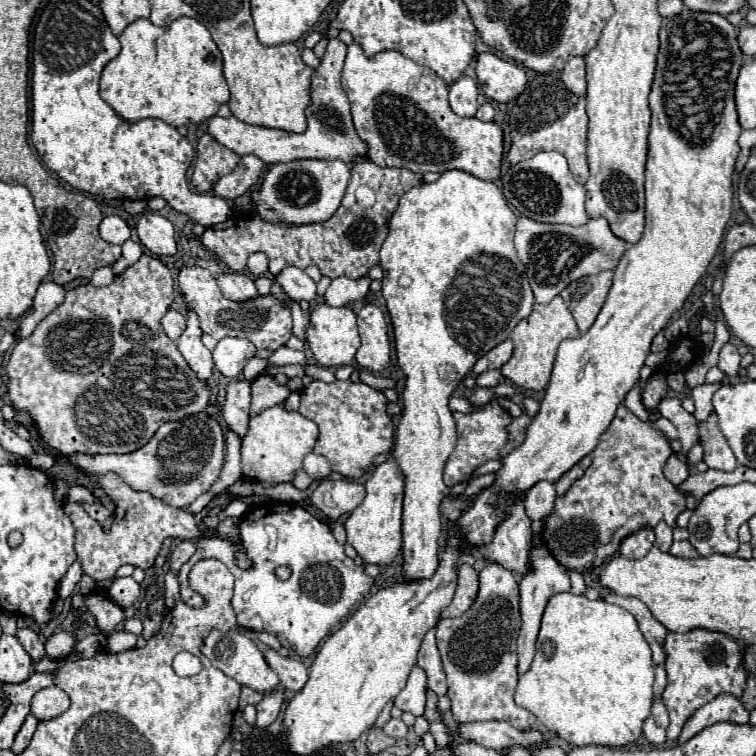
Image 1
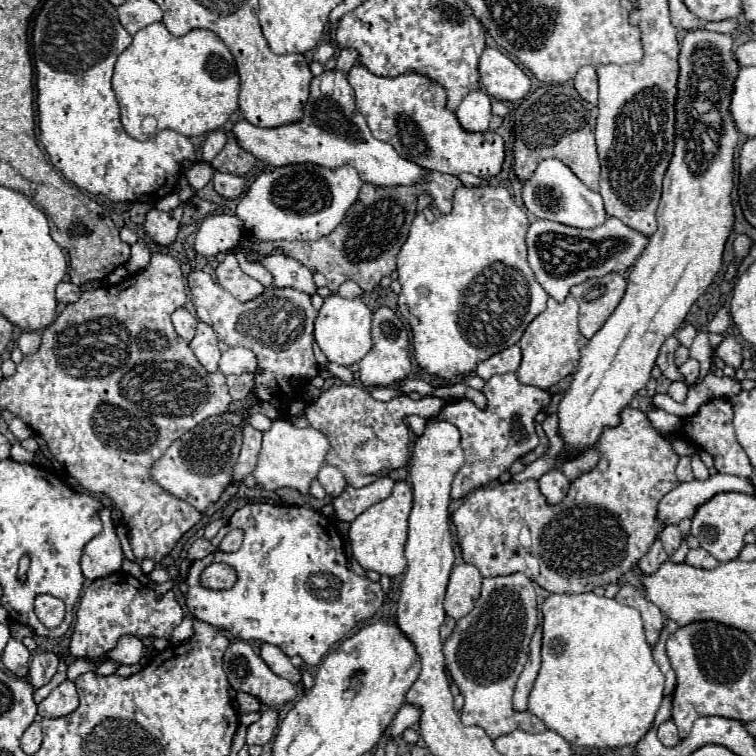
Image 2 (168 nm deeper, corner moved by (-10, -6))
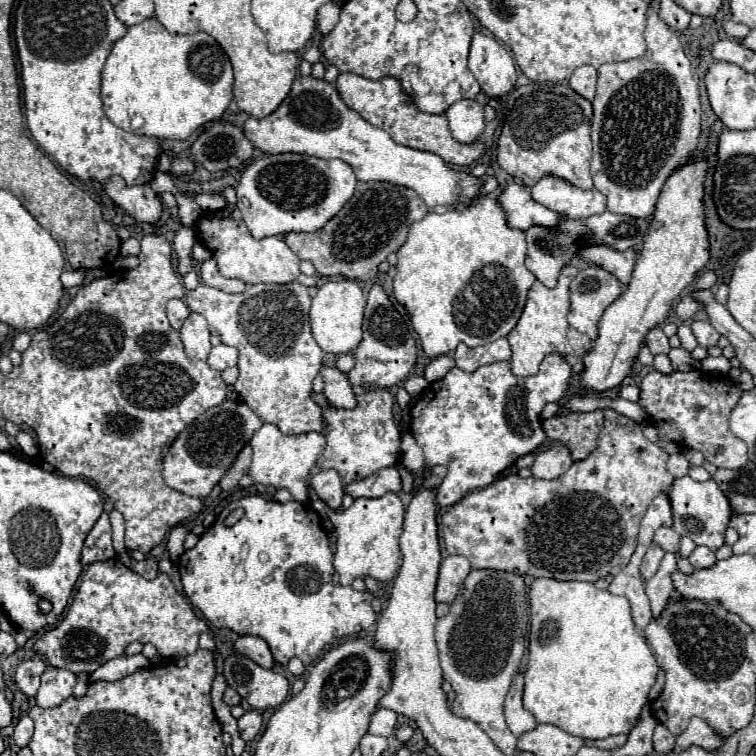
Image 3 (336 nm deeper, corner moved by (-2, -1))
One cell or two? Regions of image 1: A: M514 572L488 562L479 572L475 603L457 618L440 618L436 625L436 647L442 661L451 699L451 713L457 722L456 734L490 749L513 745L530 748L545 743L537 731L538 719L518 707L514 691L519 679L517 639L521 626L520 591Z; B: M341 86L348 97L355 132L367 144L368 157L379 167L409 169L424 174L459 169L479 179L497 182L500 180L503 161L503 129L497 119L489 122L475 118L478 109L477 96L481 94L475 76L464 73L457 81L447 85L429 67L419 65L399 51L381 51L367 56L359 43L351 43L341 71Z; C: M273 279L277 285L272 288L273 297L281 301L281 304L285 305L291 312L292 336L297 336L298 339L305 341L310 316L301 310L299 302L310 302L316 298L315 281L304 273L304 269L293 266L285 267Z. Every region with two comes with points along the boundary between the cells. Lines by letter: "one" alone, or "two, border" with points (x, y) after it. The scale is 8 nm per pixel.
A: two, border (457, 724), (459, 722), (477, 720), (504, 719), (519, 729), (536, 727)
B: two, border (448, 86), (447, 99), (450, 107), (461, 116), (473, 117)
C: two, border (276, 286), (287, 295), (298, 302)

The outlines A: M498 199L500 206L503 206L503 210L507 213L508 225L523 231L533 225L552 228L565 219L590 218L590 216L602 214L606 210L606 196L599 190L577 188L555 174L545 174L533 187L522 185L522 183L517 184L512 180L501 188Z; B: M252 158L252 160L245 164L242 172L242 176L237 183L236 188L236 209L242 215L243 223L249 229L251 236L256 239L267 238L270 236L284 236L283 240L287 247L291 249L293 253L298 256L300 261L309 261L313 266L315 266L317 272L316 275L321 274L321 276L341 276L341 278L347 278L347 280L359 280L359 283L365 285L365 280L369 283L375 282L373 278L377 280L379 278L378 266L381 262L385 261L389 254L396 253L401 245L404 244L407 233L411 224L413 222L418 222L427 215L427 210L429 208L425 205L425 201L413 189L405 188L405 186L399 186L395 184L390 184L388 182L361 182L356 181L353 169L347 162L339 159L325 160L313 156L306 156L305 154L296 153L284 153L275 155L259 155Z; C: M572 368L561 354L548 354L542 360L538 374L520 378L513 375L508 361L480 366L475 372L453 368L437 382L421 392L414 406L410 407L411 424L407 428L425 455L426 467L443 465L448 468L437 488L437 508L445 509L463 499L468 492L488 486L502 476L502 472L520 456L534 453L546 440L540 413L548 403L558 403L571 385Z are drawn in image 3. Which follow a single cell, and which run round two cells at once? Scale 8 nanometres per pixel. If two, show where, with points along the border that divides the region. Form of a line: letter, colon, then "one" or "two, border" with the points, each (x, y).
A: two, border (530, 187), (530, 196), (535, 201), (557, 213), (561, 213), (566, 218)
B: two, border (356, 181), (352, 196), (320, 228), (308, 232), (291, 231), (285, 234)
C: one

